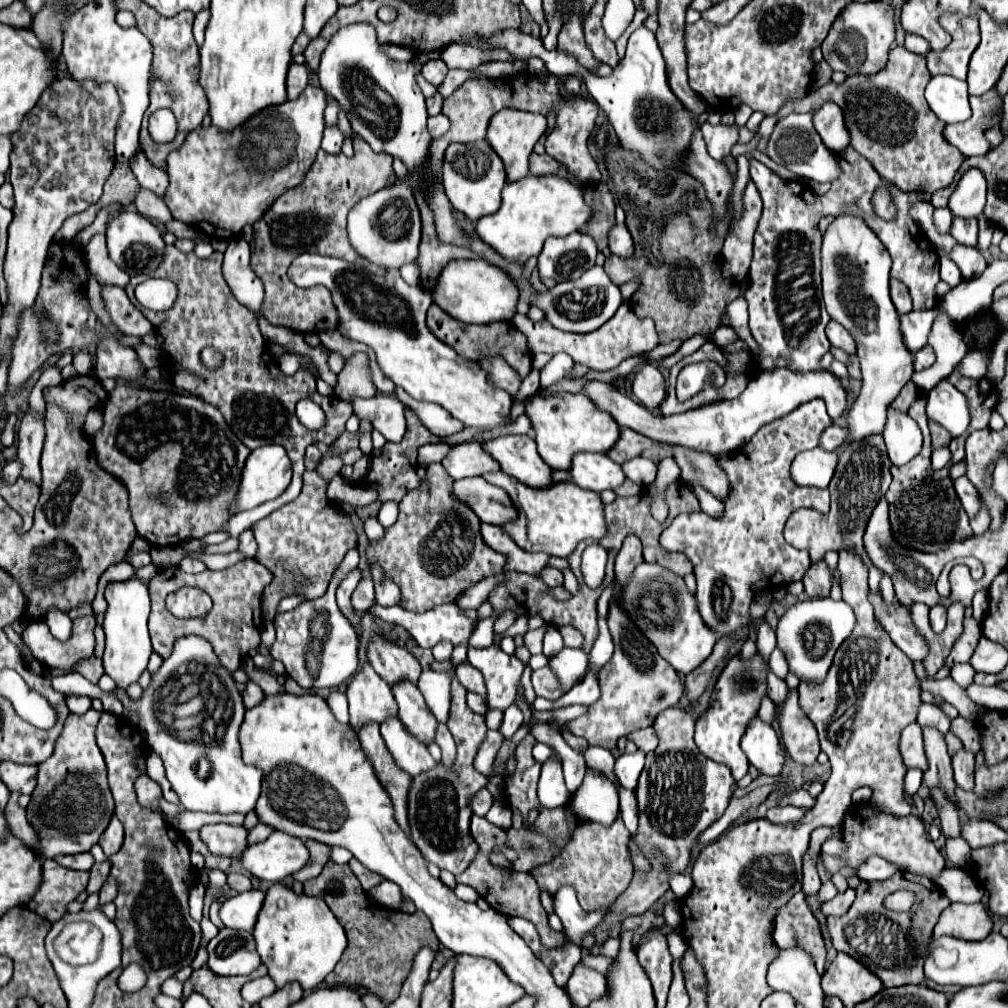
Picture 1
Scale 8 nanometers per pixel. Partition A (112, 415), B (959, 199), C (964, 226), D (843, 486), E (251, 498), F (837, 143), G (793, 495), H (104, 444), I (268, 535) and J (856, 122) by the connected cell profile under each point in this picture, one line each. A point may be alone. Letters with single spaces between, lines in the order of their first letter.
A H
B
C
D
E
F
G
I
J

